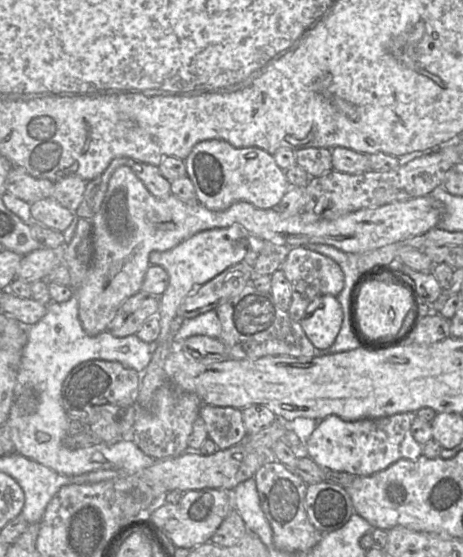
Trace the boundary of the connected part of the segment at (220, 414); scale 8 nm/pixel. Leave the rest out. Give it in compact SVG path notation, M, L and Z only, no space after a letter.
M202 405L199 417L205 423L208 438L221 450L242 443L247 436L242 409Z

